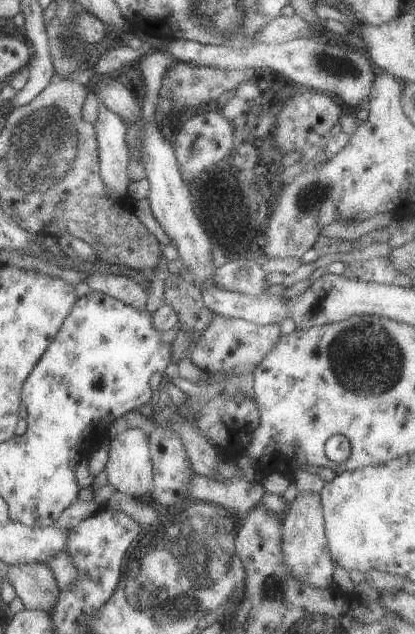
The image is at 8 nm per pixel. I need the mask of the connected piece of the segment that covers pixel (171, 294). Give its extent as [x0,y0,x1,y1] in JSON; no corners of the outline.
[162,282,214,335]

